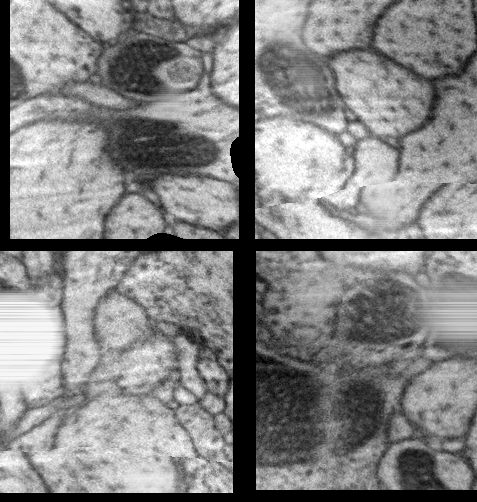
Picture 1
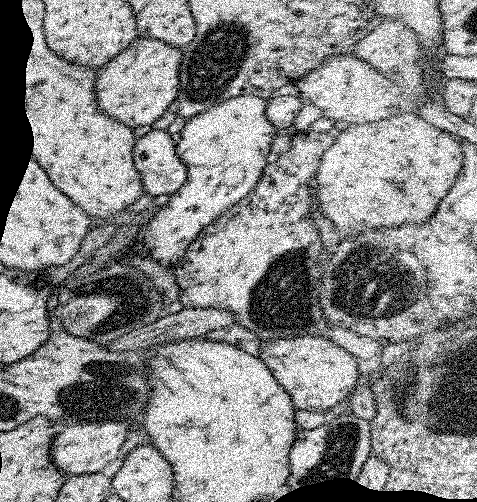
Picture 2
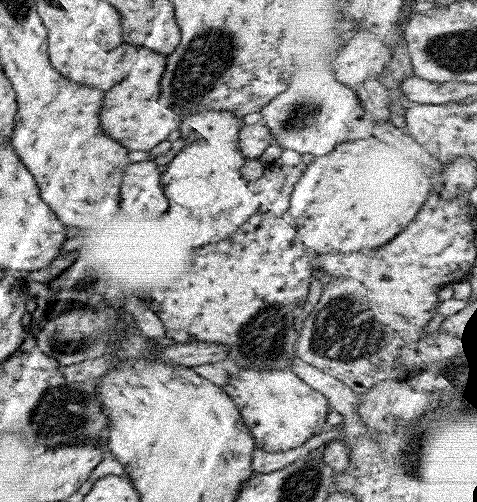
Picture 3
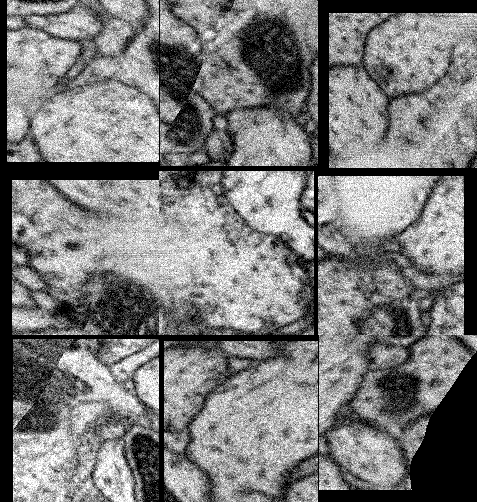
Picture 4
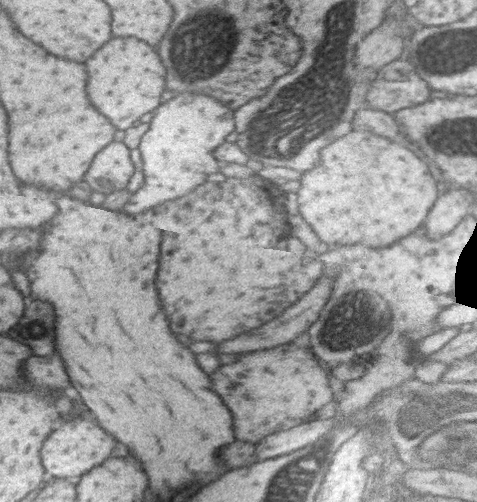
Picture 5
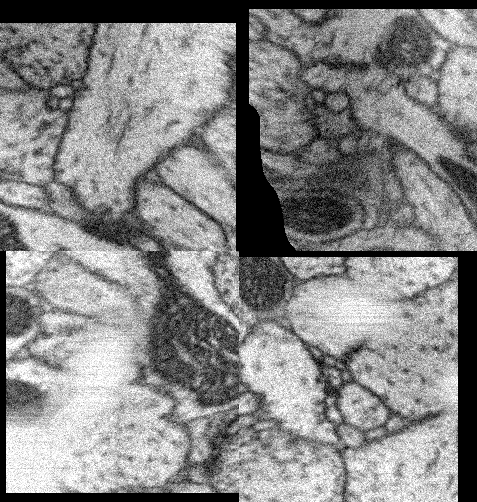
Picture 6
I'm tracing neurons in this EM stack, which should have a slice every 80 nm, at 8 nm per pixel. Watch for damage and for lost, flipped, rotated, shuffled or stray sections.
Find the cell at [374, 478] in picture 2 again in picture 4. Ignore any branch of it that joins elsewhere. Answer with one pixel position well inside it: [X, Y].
[114, 477]

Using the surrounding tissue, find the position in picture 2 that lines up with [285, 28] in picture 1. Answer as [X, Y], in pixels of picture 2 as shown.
[213, 22]

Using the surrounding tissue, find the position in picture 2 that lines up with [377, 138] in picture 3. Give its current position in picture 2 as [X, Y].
[414, 113]

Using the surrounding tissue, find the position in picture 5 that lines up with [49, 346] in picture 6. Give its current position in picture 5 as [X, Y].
[410, 88]

